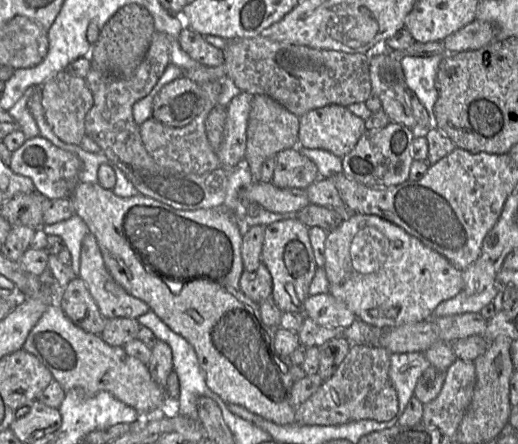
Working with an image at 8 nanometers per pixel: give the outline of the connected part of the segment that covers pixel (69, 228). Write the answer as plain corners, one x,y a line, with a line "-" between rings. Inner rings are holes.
74,214
71,218
65,221
52,225
44,224
41,229
47,235
58,236
64,241
66,248
71,254
71,268
75,277
78,276
82,241
84,237
90,233
87,224
77,214

